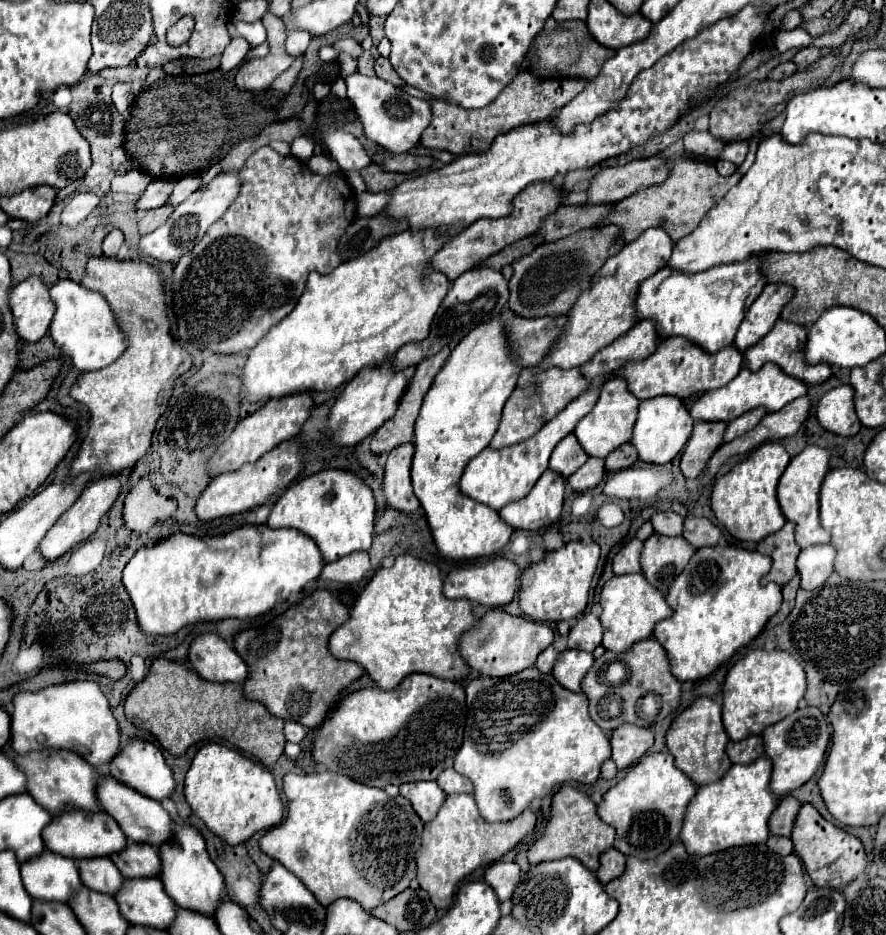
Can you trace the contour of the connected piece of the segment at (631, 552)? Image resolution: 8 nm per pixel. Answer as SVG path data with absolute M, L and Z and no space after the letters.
M630 539L626 545L622 545L620 551L612 559L614 573L616 575L638 573L640 571L640 549L642 549L640 539Z

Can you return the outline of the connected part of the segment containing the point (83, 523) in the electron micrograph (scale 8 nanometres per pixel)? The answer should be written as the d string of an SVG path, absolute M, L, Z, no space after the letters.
M108 475L108 479L96 479L96 483L88 483L86 489L82 491L82 495L78 497L78 501L54 523L54 527L46 533L46 537L38 545L38 551L42 553L42 557L48 561L54 561L54 559L62 557L64 553L68 553L70 549L74 549L78 543L86 541L98 529L100 519L108 513L108 509L118 499L118 495L122 491L122 483L124 483L124 475L114 475L114 477Z

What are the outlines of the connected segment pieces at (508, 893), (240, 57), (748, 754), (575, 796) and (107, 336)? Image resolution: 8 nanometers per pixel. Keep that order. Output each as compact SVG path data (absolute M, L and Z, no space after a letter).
M496 861L486 869L484 879L488 885L492 885L492 889L496 891L496 897L500 901L506 901L512 897L516 883L520 881L520 867L516 863Z
M244 37L232 39L232 43L222 53L222 65L220 65L222 71L230 71L230 69L238 67L246 59L248 51L250 51L250 45L248 45L248 41Z
M758 735L742 739L742 741L730 741L726 747L726 755L732 763L752 763L754 759L764 755L764 745Z
M564 785L552 797L550 821L544 829L544 835L528 849L528 861L530 865L538 865L542 861L576 857L578 861L584 863L584 867L588 867L590 871L596 871L598 855L612 847L614 837L616 837L616 831L596 815L596 805L592 803L592 799L586 793L570 785Z
M64 279L50 287L50 297L56 303L56 313L50 325L50 335L54 343L72 359L72 365L80 371L96 371L100 367L116 361L128 347L126 335L120 331L112 309L104 295L98 291L88 291L84 285L72 279Z

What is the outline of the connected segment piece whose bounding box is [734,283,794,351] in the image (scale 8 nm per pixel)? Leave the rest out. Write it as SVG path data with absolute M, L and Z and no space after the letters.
M768 283L760 297L746 311L746 317L738 329L734 345L740 351L746 351L750 345L758 343L778 321L780 311L792 299L794 287L782 283Z

